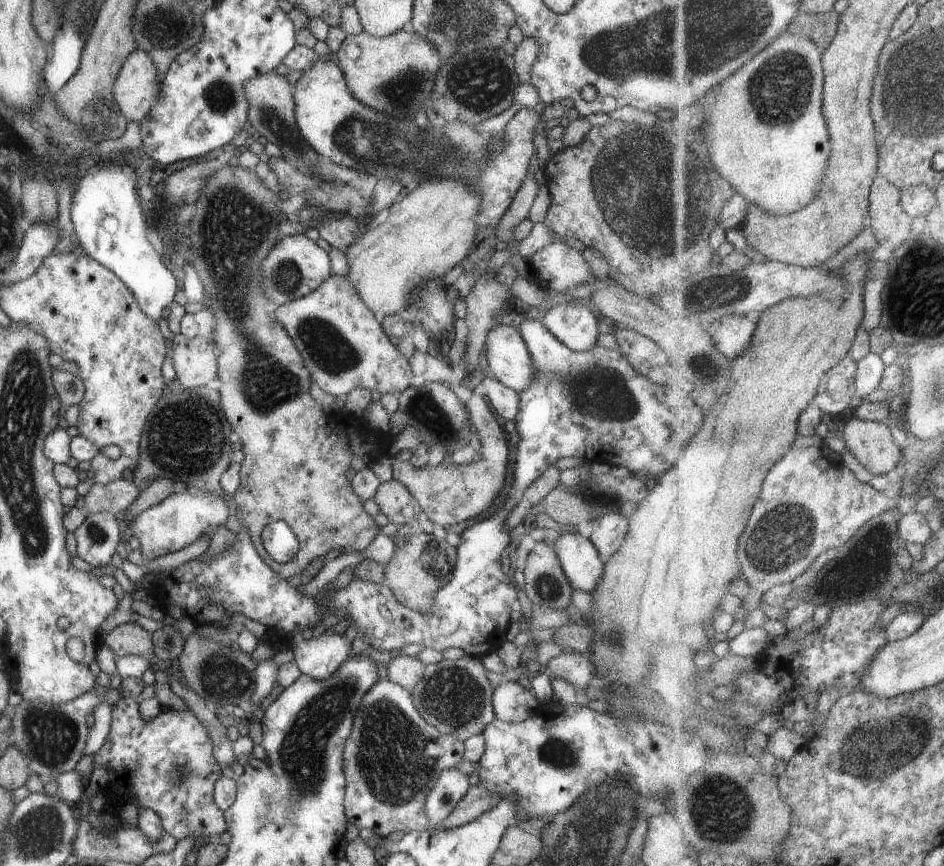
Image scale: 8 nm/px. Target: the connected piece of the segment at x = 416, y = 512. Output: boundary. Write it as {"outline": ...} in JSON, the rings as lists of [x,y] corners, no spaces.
{"outline":[[[395,479],[380,483],[371,500],[377,504],[379,514],[387,518],[387,524],[399,527],[422,516],[419,504],[405,486]]]}

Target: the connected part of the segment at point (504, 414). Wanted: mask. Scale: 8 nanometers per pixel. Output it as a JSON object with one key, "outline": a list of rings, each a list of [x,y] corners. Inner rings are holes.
{"outline":[[[486,376],[481,384],[485,387],[484,398],[503,420],[513,421],[518,412],[518,394],[502,383]]]}

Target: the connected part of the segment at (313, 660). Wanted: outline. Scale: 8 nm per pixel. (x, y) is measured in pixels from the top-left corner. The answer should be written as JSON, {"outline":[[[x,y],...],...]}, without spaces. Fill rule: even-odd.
{"outline":[[[349,630],[341,634],[327,632],[310,640],[304,640],[300,632],[294,633],[290,641],[293,664],[305,678],[325,680],[348,658],[351,639]]]}

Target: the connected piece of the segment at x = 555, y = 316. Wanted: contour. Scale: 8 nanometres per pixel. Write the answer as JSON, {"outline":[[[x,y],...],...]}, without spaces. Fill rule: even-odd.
{"outline":[[[559,303],[546,309],[542,326],[571,351],[585,352],[596,345],[600,320],[581,304]]]}

